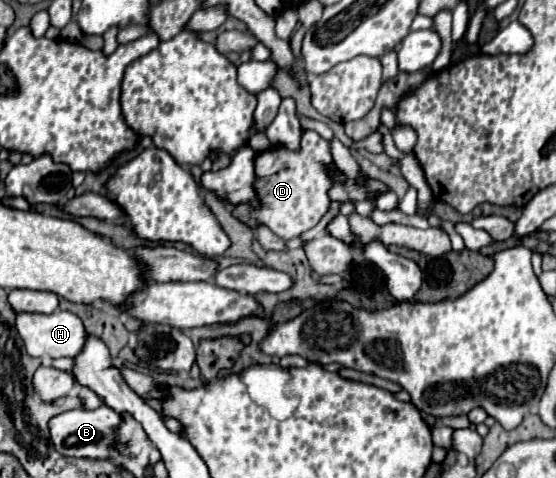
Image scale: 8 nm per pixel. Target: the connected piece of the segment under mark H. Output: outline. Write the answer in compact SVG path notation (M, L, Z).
M56 311L50 315L42 313L16 313L16 329L26 345L30 357L76 357L84 345L86 331L82 321L70 311Z

